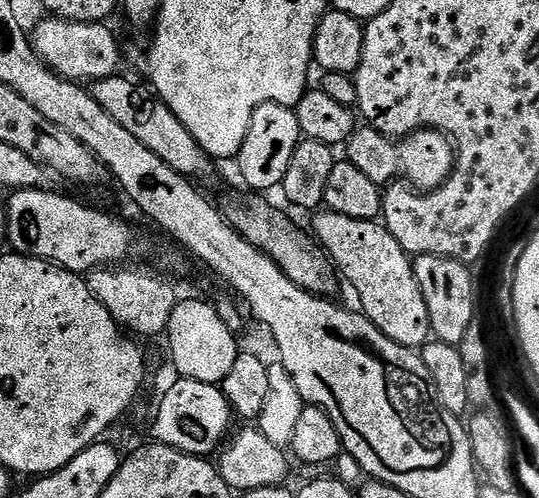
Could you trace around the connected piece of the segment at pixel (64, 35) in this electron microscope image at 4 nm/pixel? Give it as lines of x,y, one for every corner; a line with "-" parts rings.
45,17
45,20
31,31
33,50
49,68
63,79
74,81
96,81
118,74
121,63
121,47
113,31
104,22
80,23
74,19

